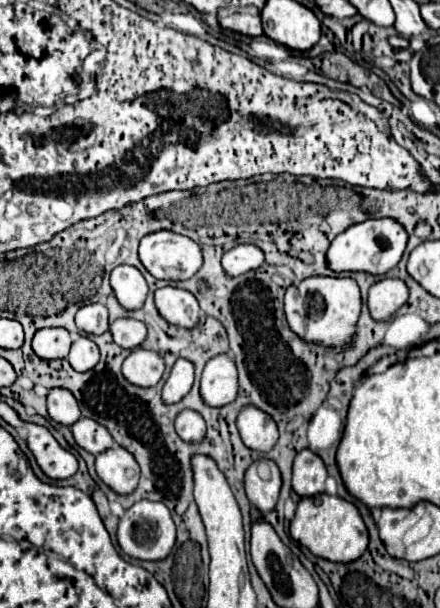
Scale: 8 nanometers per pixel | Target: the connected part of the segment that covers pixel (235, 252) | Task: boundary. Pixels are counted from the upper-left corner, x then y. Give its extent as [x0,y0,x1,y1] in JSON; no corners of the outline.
[221,243,265,277]

